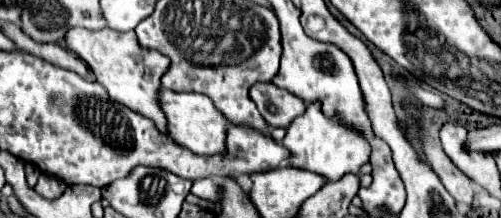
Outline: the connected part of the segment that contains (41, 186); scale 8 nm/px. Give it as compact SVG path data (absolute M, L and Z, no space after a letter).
M41 174L39 176L39 182L37 182L37 186L35 186L35 190L43 196L43 198L47 198L47 200L53 200L53 198L59 198L63 192L65 192L65 184L63 184L63 180L59 180L59 178L55 178L55 176L47 176L47 174Z

